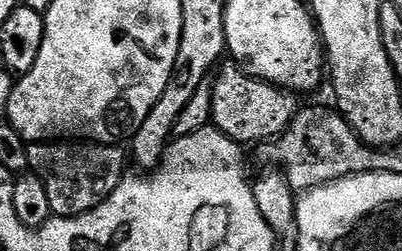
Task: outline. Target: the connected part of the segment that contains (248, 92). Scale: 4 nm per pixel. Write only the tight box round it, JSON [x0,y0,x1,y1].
[212,63,299,143]

